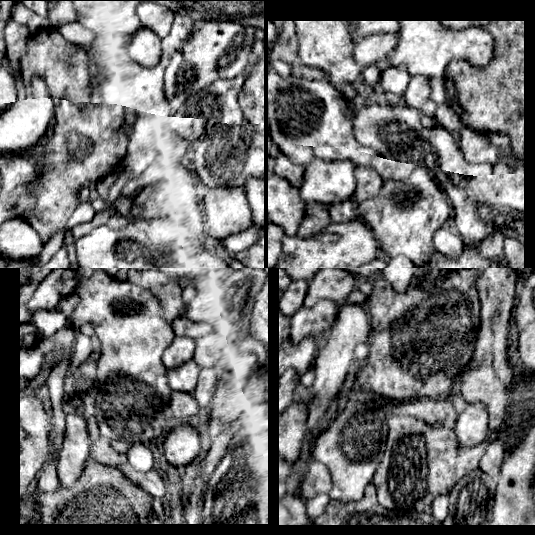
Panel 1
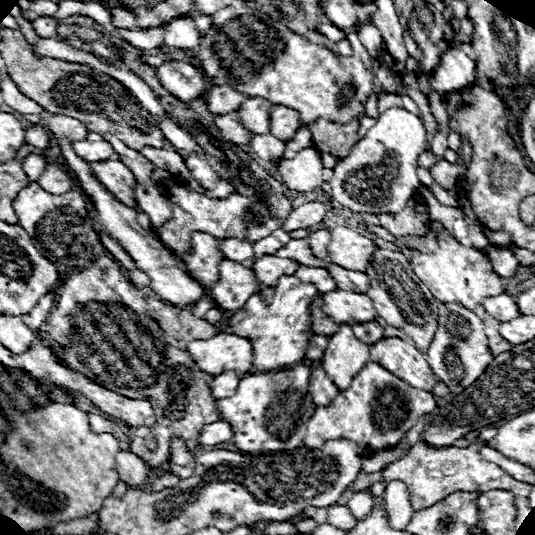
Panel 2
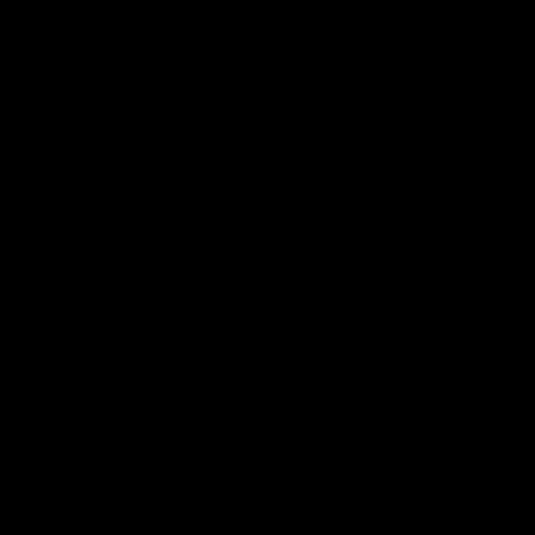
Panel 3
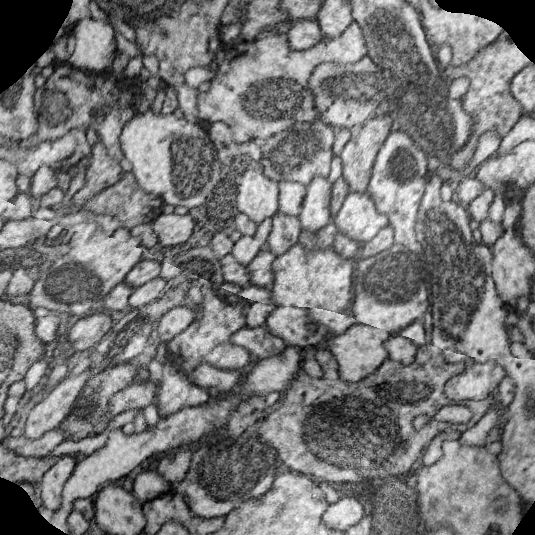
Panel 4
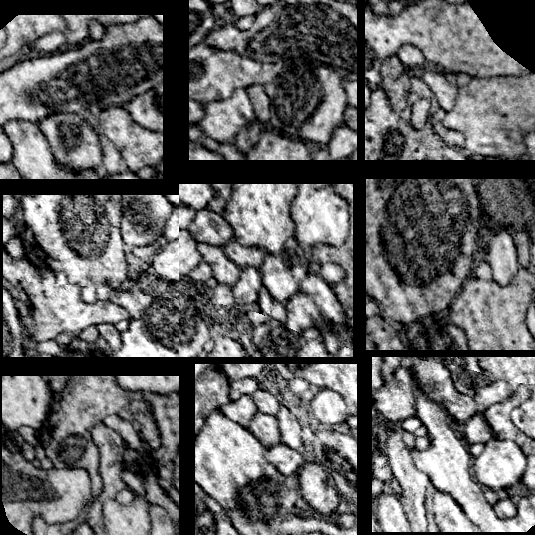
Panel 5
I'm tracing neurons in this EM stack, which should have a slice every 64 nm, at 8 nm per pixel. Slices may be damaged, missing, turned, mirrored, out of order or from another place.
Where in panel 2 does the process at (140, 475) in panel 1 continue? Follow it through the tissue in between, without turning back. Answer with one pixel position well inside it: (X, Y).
(151, 39)

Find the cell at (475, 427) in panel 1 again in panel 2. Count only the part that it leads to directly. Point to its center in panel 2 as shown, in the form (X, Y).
(16, 337)

